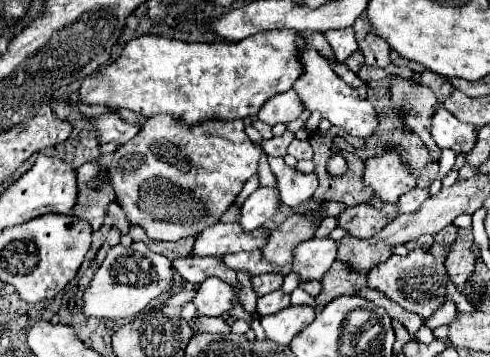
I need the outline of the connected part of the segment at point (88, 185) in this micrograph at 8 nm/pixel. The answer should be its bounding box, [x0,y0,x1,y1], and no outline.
[73,163,115,231]

